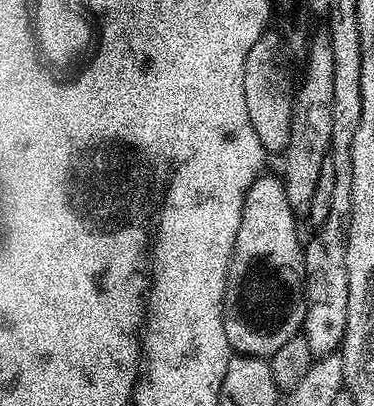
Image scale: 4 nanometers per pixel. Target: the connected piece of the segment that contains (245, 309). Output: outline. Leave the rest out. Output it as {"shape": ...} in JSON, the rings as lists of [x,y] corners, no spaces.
{"shape":[[[262,173],[261,177],[256,178],[245,197],[243,216],[241,217],[239,232],[237,233],[235,248],[233,249],[233,259],[229,265],[229,279],[225,285],[225,331],[227,332],[230,351],[236,352],[238,355],[250,354],[253,358],[266,360],[269,360],[273,354],[278,352],[283,344],[297,336],[305,324],[305,255],[303,253],[303,238],[297,235],[298,219],[293,213],[291,204],[287,204],[287,192],[285,191],[284,181],[278,175],[276,178],[275,175],[269,173]]]}

